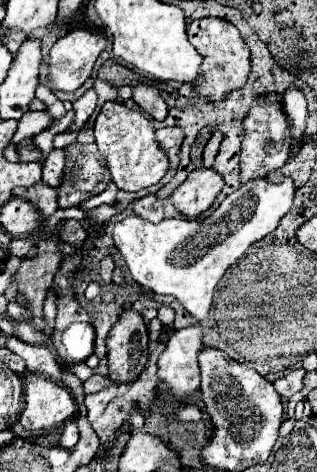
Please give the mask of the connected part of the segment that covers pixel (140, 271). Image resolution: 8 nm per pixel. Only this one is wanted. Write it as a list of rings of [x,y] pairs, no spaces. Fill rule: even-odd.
[[[256,179],[228,195],[206,219],[168,217],[160,223],[150,223],[132,213],[114,225],[112,237],[136,283],[154,293],[174,295],[184,309],[202,321],[210,311],[214,289],[226,269],[236,263],[250,245],[278,227],[280,219],[292,209],[292,199],[292,179],[284,179],[282,183]]]

